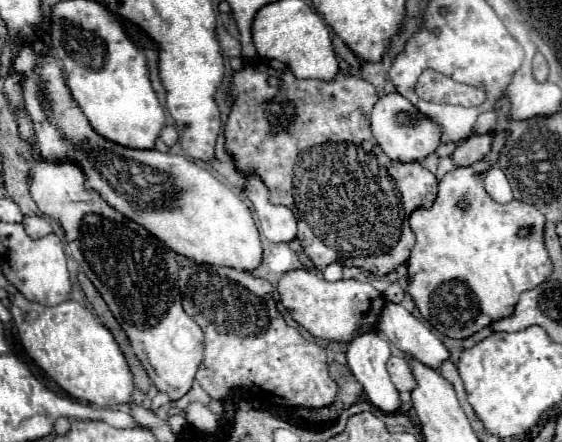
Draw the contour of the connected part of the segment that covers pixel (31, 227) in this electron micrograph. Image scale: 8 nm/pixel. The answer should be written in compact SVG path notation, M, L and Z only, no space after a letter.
M23 217L23 227L25 227L25 233L31 237L31 239L39 239L39 237L45 237L49 233L53 233L49 221L45 217Z

